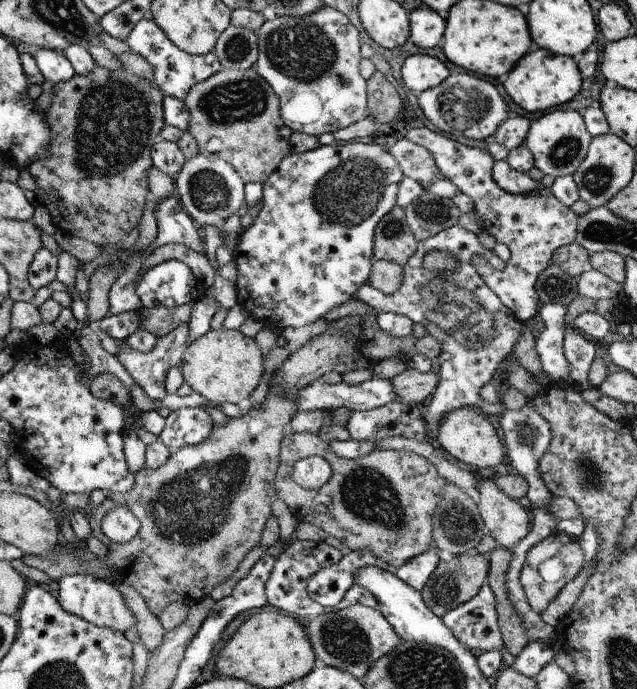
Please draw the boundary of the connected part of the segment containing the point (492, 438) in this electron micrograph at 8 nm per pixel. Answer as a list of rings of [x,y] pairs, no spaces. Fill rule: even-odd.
[[[463,407],[458,411],[450,412],[445,420],[443,419],[435,437],[450,456],[468,464],[468,466],[474,466],[477,469],[504,470],[507,468],[507,458],[501,434],[484,416],[478,413],[479,410],[474,407]]]

